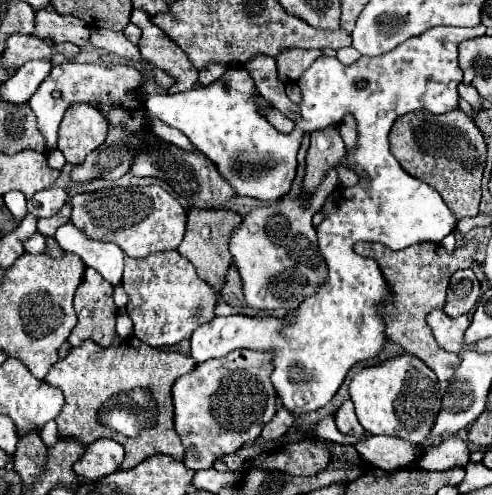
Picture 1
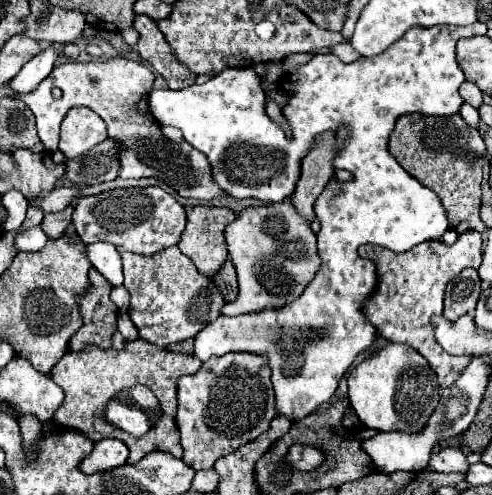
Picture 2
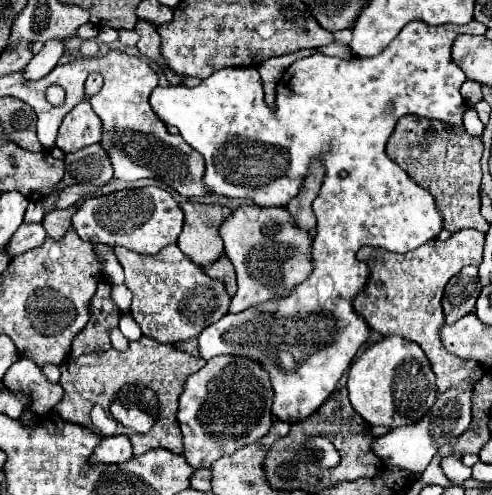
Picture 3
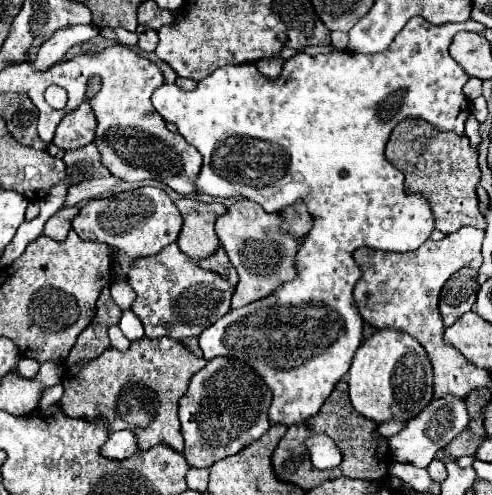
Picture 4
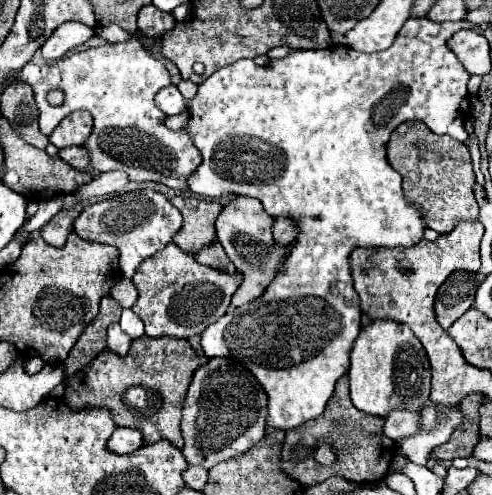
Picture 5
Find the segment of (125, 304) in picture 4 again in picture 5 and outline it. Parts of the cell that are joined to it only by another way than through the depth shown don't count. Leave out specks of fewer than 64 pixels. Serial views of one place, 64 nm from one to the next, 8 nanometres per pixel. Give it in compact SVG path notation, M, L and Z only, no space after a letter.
M128 278L118 280L118 282L112 286L110 294L112 294L112 298L114 298L122 308L130 308L130 306L136 302L136 298L138 298L138 292L136 292L134 284L132 284Z

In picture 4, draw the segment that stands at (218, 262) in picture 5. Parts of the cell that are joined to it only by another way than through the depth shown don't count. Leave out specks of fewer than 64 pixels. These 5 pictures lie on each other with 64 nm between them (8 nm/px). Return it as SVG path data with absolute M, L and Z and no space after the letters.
M218 248L214 256L208 256L208 258L200 260L198 264L200 264L200 268L204 268L204 270L210 270L210 272L216 272L216 274L224 276L224 278L230 282L232 288L236 286L236 282L238 282L238 274L236 274L234 266L230 264L230 260L228 260L224 248Z

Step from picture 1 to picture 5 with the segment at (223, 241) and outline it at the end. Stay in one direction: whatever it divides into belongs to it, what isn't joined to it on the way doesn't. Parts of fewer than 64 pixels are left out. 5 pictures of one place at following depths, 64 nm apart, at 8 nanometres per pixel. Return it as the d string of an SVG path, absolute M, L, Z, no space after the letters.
M176 196L172 198L172 204L184 216L184 224L180 232L174 236L176 246L180 246L186 254L194 256L198 250L210 246L216 240L214 222L222 212L222 206L218 202Z

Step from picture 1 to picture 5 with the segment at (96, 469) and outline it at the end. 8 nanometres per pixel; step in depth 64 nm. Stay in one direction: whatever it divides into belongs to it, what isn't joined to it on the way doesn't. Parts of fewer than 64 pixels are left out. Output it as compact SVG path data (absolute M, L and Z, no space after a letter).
M116 428L108 440L108 450L116 454L132 454L142 446L140 430L134 428Z

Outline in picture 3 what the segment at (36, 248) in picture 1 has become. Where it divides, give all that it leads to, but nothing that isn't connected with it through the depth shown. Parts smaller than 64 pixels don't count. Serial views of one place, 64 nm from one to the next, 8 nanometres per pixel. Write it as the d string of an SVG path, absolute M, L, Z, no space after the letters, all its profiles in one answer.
M22 224L16 230L16 234L12 236L12 240L6 246L6 250L14 258L14 256L18 256L22 252L26 252L26 250L38 248L44 240L46 240L46 232L44 232L42 224Z

